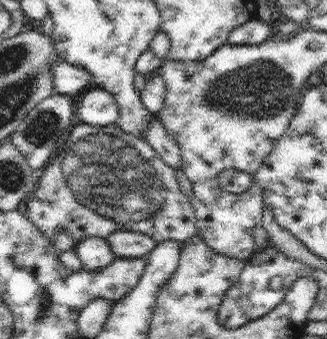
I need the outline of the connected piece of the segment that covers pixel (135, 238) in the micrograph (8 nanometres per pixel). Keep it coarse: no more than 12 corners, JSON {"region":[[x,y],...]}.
{"region":[[119,230],[106,240],[116,256],[145,257],[155,240],[141,232]]}

